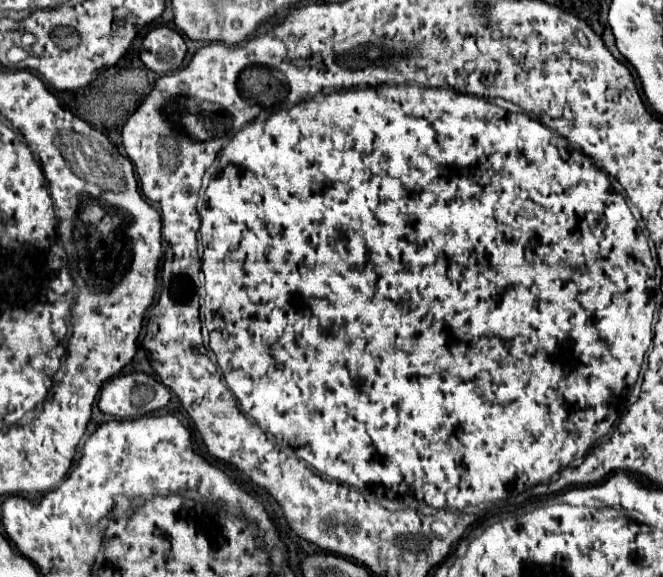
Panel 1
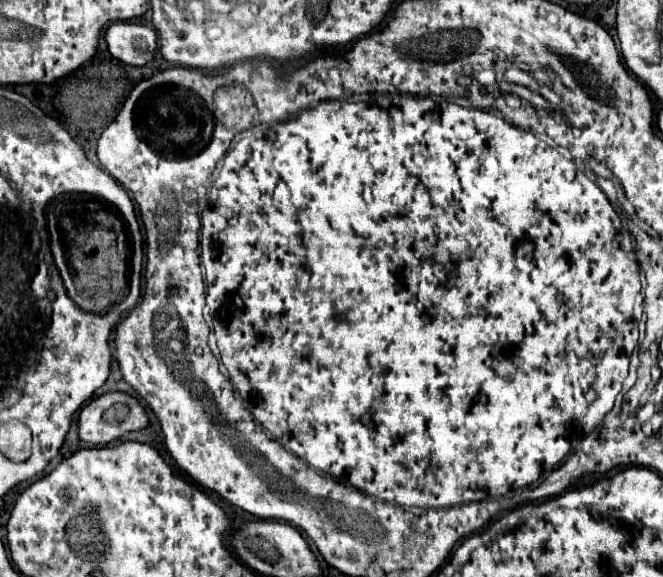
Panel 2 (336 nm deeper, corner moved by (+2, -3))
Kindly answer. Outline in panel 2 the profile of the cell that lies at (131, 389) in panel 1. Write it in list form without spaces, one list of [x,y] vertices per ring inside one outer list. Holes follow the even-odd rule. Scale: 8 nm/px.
[[[106,393],[94,401],[90,401],[78,415],[78,437],[80,441],[92,443],[96,447],[104,447],[112,441],[118,441],[124,433],[140,431],[148,425],[148,417],[144,407],[126,393]]]

